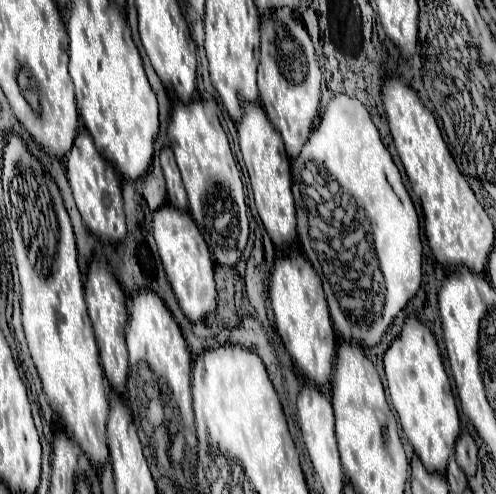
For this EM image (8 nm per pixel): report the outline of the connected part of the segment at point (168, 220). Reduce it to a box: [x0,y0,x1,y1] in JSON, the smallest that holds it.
[153,204,217,322]

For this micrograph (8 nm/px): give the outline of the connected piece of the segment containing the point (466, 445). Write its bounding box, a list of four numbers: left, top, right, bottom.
[455,434,479,478]

